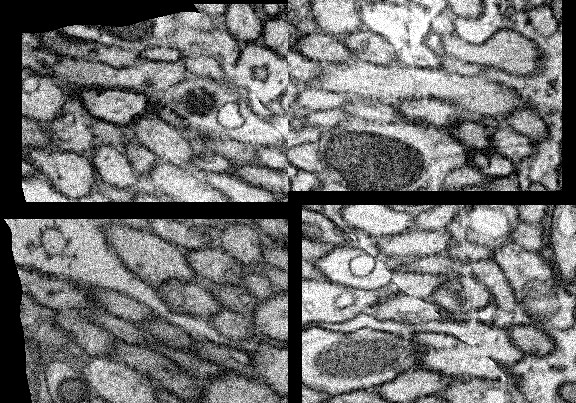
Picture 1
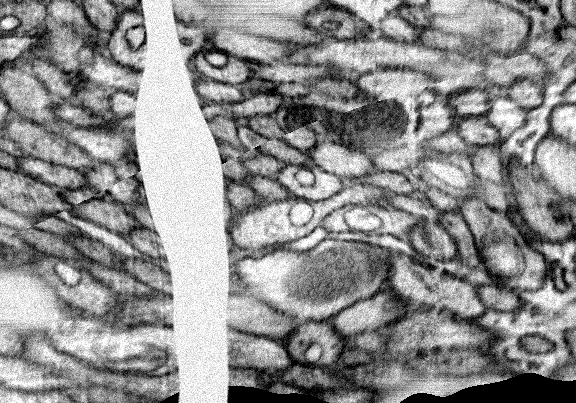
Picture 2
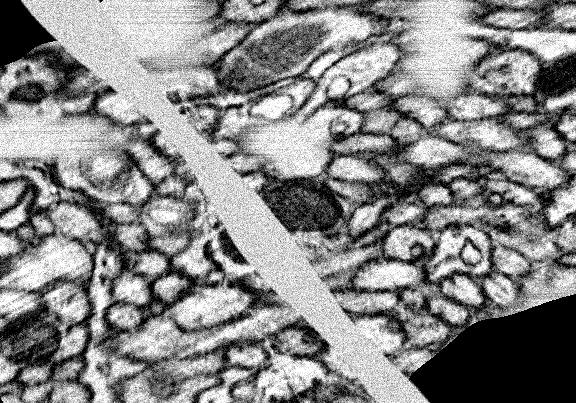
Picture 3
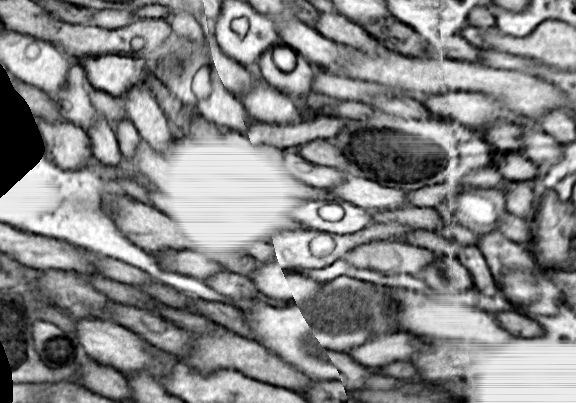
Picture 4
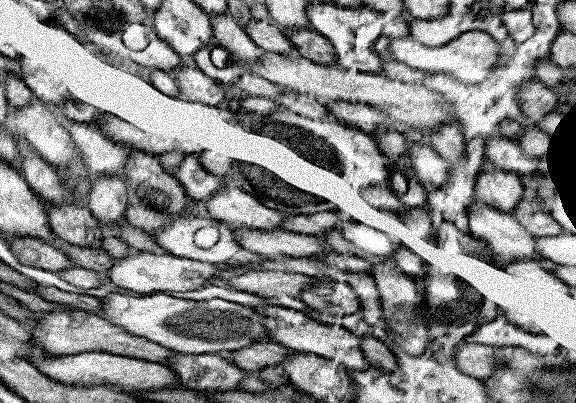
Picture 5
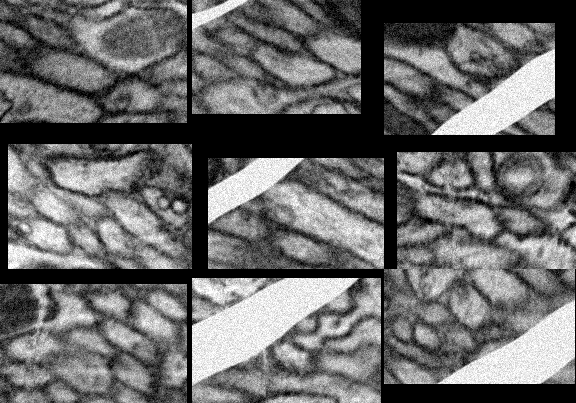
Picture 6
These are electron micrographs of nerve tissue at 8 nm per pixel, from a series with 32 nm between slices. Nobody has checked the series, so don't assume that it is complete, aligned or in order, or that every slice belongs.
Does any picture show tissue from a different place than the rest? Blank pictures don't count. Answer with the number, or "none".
none

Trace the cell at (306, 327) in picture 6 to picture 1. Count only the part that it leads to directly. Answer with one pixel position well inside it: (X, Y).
(442, 25)

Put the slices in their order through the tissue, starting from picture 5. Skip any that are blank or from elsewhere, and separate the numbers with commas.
5, 1, 4, 2, 3, 6

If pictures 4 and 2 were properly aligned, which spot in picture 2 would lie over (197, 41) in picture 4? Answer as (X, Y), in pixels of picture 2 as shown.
(78, 21)

